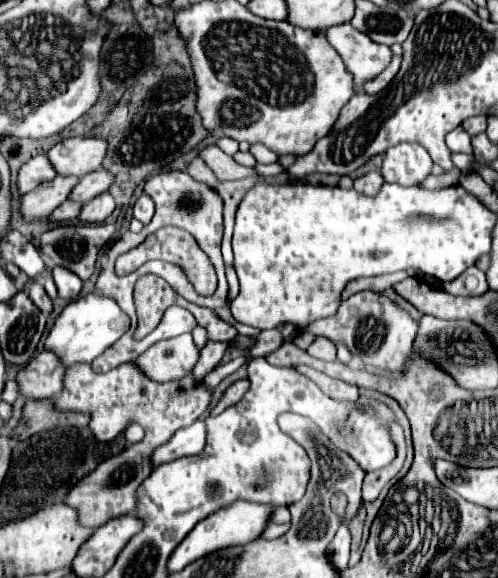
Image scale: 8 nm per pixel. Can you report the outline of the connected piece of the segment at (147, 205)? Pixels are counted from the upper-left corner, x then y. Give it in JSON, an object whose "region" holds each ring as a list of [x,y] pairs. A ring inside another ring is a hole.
{"region":[[[143,194],[143,196],[135,202],[135,206],[133,206],[133,216],[135,216],[137,220],[141,220],[143,224],[147,224],[147,222],[153,218],[153,210],[155,210],[153,200],[151,200],[147,194]]]}

